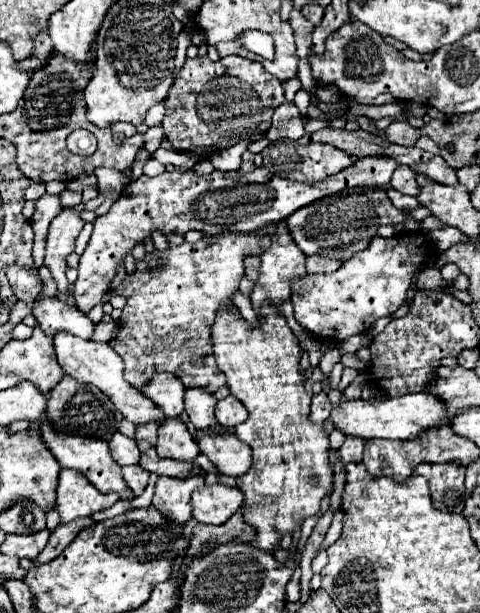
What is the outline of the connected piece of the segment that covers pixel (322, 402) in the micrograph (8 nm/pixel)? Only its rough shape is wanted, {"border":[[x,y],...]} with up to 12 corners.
{"border":[[326,392],[314,394],[310,420],[324,422],[332,412]]}

